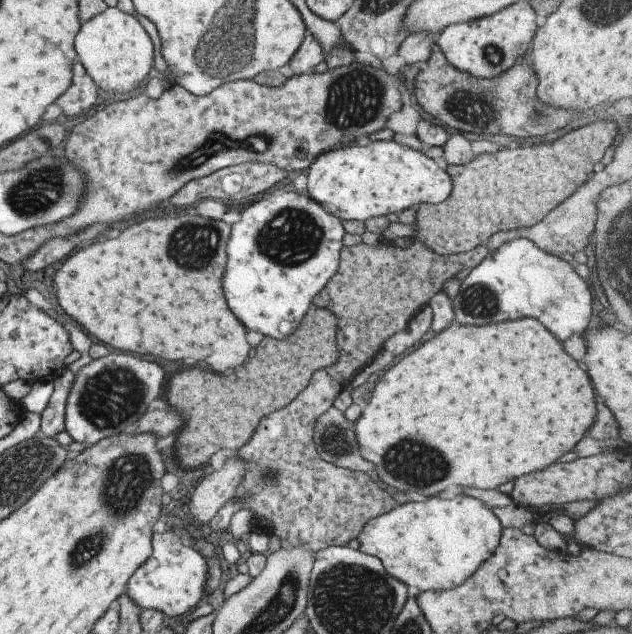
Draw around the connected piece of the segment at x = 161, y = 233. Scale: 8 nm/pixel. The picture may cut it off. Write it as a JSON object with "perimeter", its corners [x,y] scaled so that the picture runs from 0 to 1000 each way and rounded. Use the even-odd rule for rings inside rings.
{"perimeter":[[[283,338],[239,344],[198,360],[185,375],[150,382],[106,407],[87,432],[90,473],[104,497],[169,546],[255,568],[302,565],[334,571],[334,584],[378,580],[394,562],[391,521],[362,489],[350,438],[359,416],[366,355],[348,347]]]}

